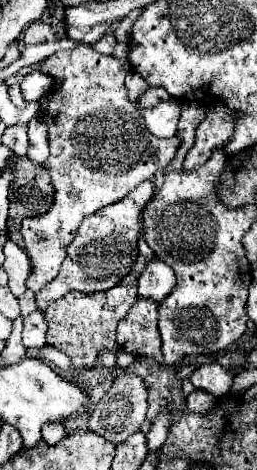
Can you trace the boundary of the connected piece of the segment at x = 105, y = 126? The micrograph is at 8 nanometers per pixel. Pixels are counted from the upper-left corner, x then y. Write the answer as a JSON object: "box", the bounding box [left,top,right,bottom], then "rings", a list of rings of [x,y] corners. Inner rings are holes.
{"box":[21,43,179,293],"rings":[[[79,43],[67,51],[55,51],[43,63],[37,65],[37,71],[43,71],[53,79],[53,89],[49,89],[45,107],[39,109],[39,119],[49,127],[50,155],[47,161],[47,171],[53,179],[53,205],[45,215],[27,217],[21,223],[23,235],[23,251],[31,263],[31,275],[27,279],[27,287],[33,293],[39,293],[47,283],[51,283],[65,259],[65,249],[73,241],[81,221],[99,211],[105,205],[117,203],[129,195],[139,183],[151,179],[157,171],[165,169],[175,151],[179,147],[179,137],[157,139],[147,131],[143,119],[139,117],[139,109],[127,101],[127,89],[123,85],[131,65],[127,59],[117,59],[109,55],[97,53],[91,45]]]}

